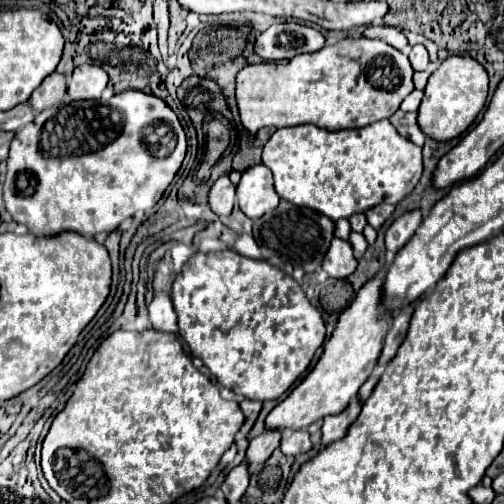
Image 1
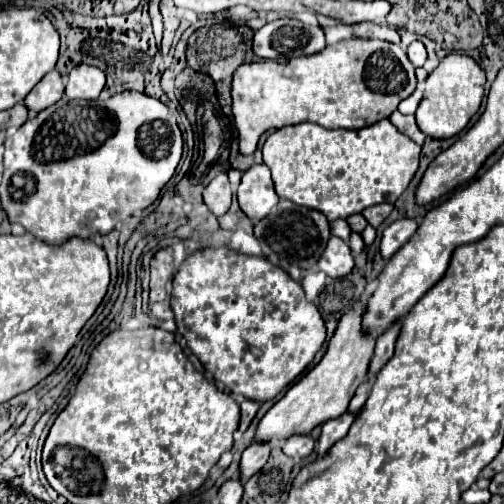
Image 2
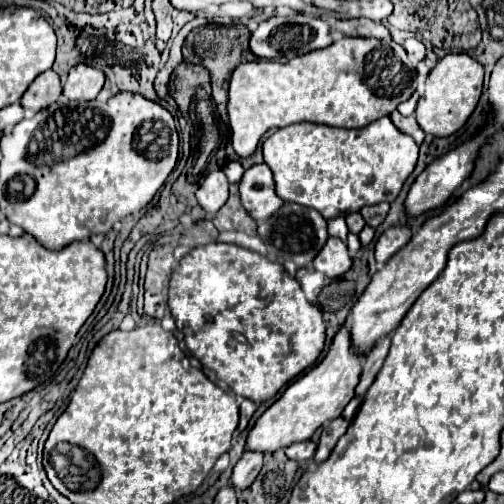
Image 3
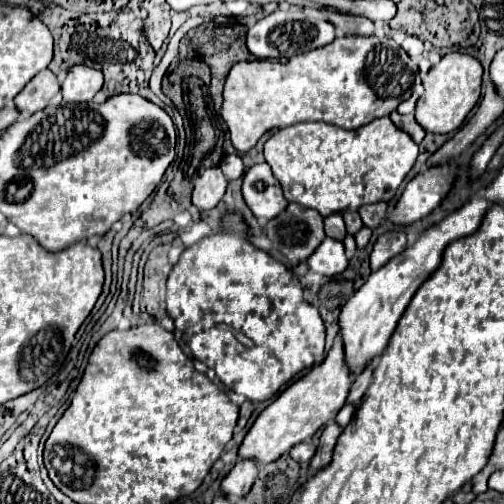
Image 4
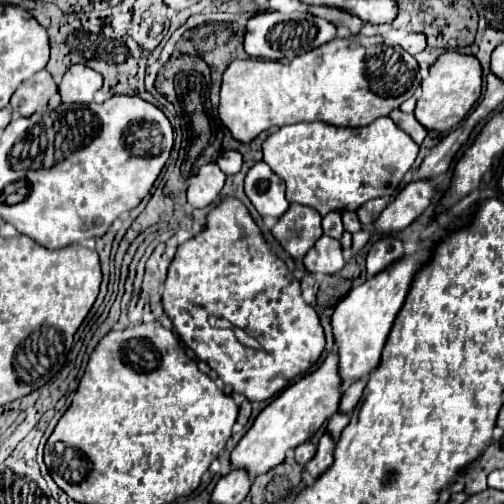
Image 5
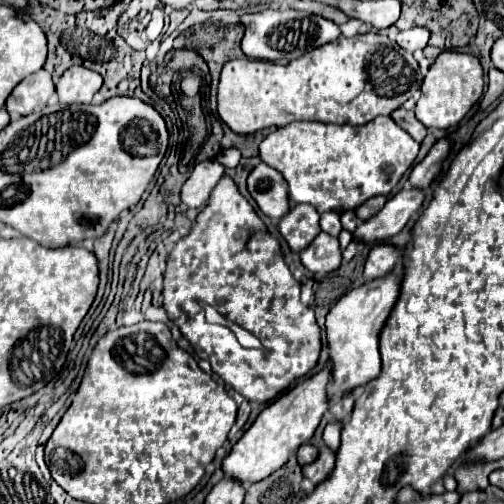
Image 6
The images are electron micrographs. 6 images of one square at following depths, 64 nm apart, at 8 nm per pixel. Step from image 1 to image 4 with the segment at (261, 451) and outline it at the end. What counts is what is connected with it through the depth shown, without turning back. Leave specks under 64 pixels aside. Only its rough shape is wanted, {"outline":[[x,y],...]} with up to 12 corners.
{"outline":[[238,460],[222,480],[220,492],[230,500],[250,492],[258,464]]}

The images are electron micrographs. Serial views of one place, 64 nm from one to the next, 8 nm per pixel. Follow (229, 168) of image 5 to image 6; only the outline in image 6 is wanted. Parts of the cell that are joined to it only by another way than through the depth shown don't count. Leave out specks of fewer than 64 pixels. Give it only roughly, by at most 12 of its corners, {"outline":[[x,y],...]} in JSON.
{"outline":[[236,148],[222,150],[218,160],[226,168],[240,164],[240,152]]}

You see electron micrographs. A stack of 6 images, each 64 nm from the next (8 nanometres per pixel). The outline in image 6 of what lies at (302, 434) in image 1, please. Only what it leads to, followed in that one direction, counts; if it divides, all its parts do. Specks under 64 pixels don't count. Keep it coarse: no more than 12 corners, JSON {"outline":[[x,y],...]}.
{"outline":[[312,444],[298,448],[298,464],[310,464],[318,456]]}

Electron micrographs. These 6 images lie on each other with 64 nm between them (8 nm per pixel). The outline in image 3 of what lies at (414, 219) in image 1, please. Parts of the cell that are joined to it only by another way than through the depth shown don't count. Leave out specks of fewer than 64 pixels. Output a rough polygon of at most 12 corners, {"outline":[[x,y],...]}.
{"outline":[[406,226],[388,228],[376,242],[374,258],[382,268],[412,238]]}

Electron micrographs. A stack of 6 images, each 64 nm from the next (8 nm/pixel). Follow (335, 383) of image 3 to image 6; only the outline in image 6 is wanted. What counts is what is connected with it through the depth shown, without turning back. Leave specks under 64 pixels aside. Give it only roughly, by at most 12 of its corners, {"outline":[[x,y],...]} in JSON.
{"outline":[[328,370],[280,396],[222,460],[240,484],[268,478],[328,406]]}

